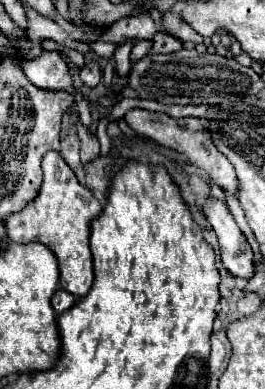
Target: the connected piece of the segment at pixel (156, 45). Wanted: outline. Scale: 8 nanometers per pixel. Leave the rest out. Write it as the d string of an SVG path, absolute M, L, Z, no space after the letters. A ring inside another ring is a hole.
M155 33L153 39L155 39L153 41L153 47L151 47L151 51L147 55L155 55L155 53L175 53L175 51L181 49L181 41L175 39L175 37L171 37L171 35L167 35L167 33Z

